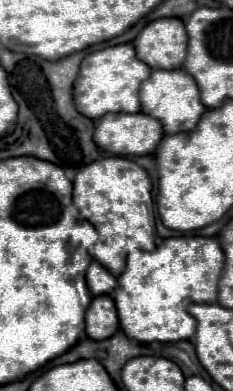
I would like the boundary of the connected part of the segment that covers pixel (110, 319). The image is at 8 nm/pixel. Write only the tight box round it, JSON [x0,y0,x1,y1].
[85,296,119,340]

